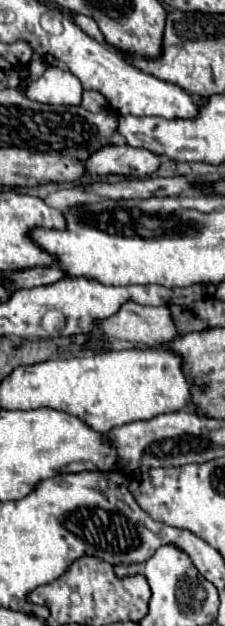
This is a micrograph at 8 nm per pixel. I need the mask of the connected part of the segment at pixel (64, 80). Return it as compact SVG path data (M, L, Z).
M48 66L42 78L30 82L30 86L26 88L26 96L42 104L74 106L82 102L82 84L74 74Z

